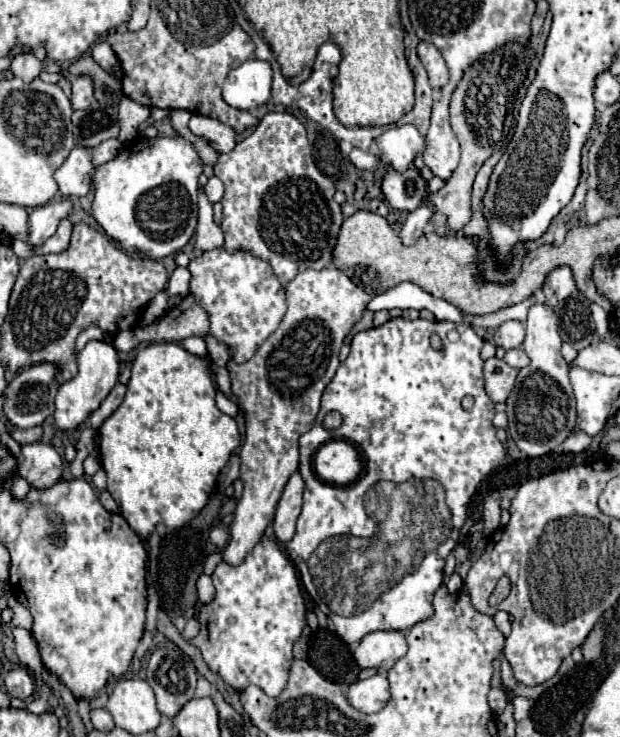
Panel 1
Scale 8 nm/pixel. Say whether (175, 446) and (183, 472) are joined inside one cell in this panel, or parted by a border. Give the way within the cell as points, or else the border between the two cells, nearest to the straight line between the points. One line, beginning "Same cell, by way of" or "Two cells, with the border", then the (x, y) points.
Same cell, by way of (186, 471)

